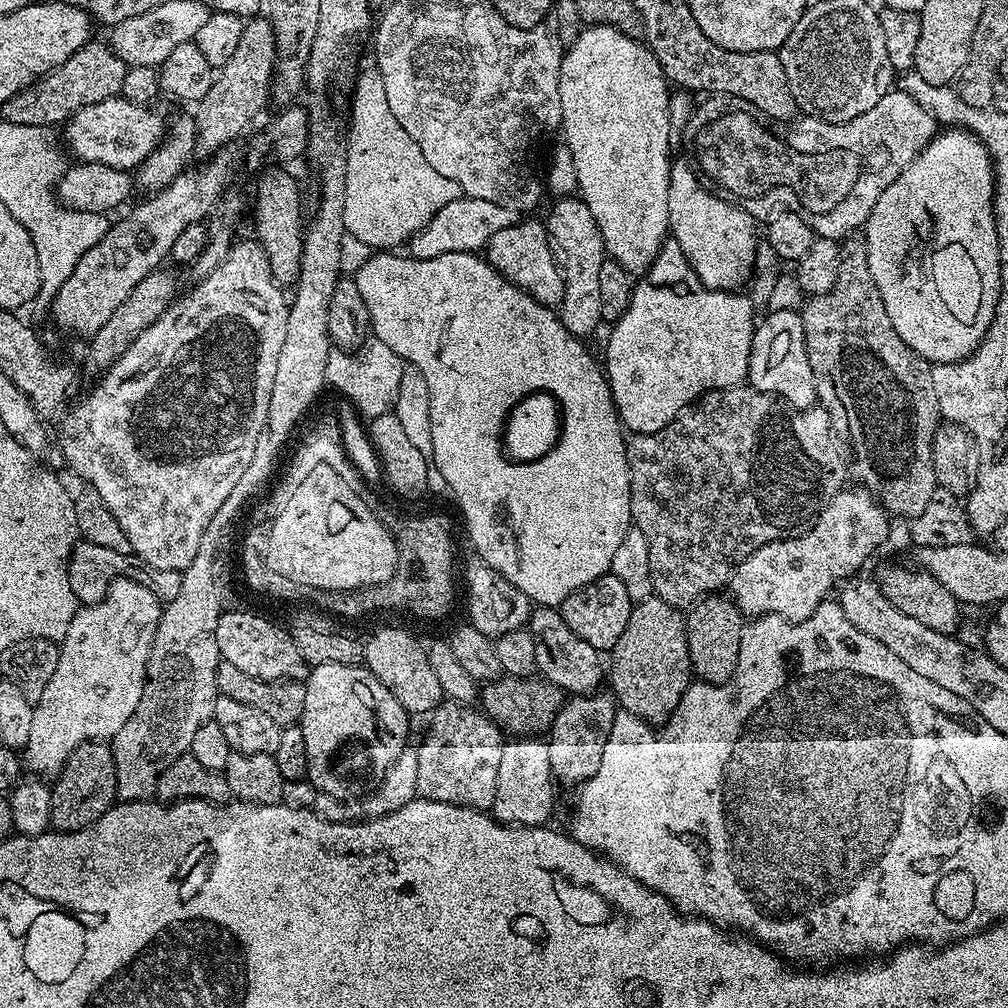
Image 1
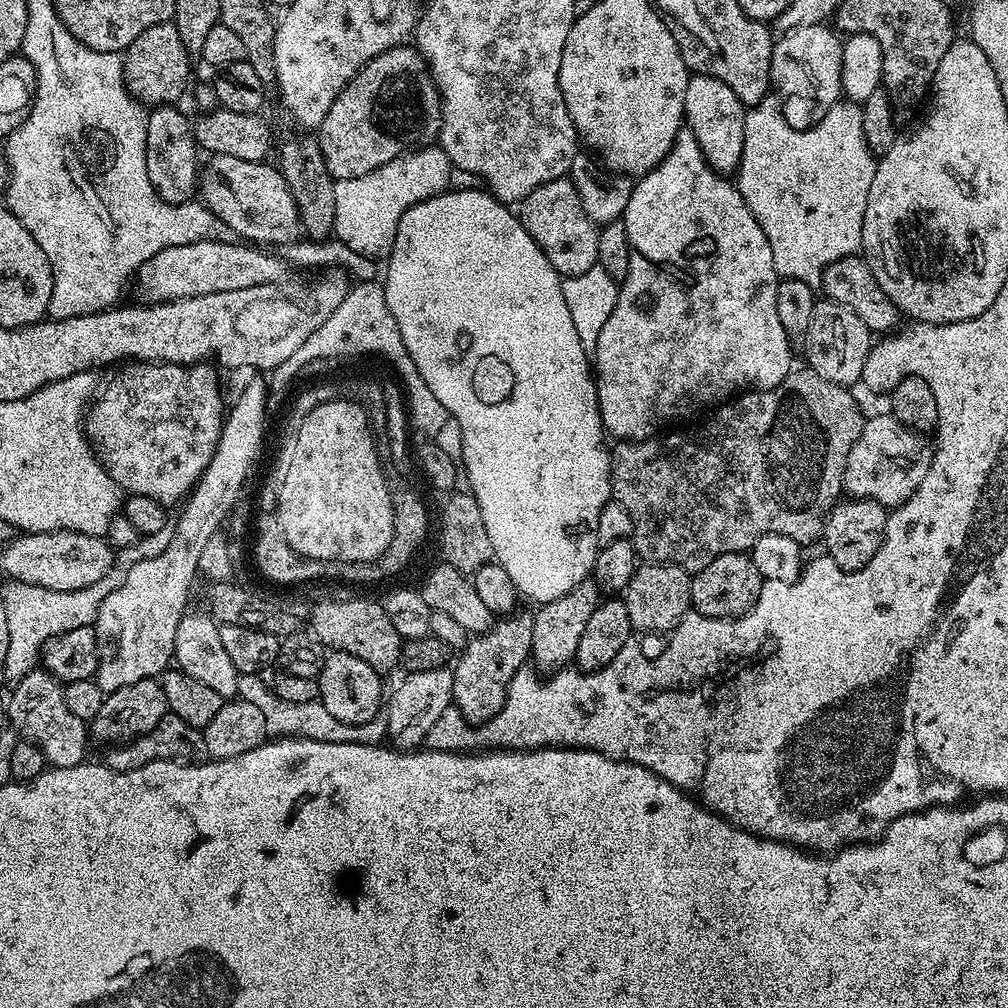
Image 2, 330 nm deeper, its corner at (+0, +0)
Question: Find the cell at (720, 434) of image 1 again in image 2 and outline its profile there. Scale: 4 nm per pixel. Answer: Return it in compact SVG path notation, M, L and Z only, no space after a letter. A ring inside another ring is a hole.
M793 370L788 373L781 384L773 388L748 390L737 395L731 402L725 402L711 413L705 424L692 428L689 432L672 432L669 436L657 435L650 440L633 440L620 442L611 449L612 461L612 494L614 500L625 508L632 523L630 539L636 548L637 557L641 561L654 564L673 564L690 574L700 572L714 558L722 558L722 554L748 552L762 534L786 534L786 538L794 538L802 546L808 546L821 539L824 534L824 517L837 504L844 492L844 471L846 458L850 458L850 450L854 442L858 442L858 434L862 434L862 426L866 419L860 413L860 404L851 396L849 389L843 384L835 384L811 370Z

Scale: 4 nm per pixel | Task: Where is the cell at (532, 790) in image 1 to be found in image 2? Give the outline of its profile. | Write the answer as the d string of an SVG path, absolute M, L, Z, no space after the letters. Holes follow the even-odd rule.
M589 578L578 582L574 590L566 590L562 598L539 605L531 613L532 617L532 655L531 663L537 669L559 670L567 668L575 661L578 642L582 639L582 630L586 630L586 621L594 615L600 604L602 593L596 581Z

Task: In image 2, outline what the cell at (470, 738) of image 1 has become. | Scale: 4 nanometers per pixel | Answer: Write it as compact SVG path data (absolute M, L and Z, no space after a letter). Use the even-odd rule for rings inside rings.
M505 615L493 623L490 630L473 635L454 660L452 668L452 698L454 707L469 724L483 724L494 718L506 702L506 694L514 674L529 663L532 655L532 617Z

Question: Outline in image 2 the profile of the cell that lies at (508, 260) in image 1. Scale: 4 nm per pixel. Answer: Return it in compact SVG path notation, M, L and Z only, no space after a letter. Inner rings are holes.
M568 176L538 186L538 190L520 201L518 215L526 234L538 242L542 254L550 258L550 266L554 266L561 277L586 274L586 270L597 267L600 234L586 210L582 210L574 182Z

